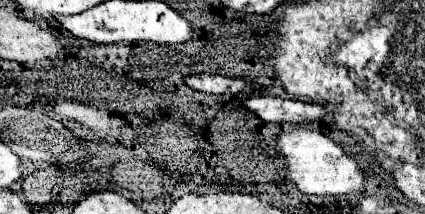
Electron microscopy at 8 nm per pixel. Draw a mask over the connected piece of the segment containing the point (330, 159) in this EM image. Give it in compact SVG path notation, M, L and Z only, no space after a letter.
M291 129L281 131L275 137L275 147L287 159L290 180L307 195L347 195L363 193L367 175L361 171L355 159L347 157L329 137L311 129Z

